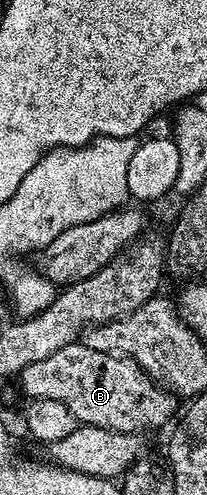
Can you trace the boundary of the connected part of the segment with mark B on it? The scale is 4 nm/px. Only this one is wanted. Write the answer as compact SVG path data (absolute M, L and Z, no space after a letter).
M79 340L67 344L57 352L52 352L51 356L45 360L28 364L19 373L19 380L21 380L22 388L25 389L26 399L59 400L59 404L71 408L78 423L98 426L104 430L114 430L124 434L141 434L146 432L145 430L157 430L160 426L167 425L168 427L179 414L178 395L174 394L172 389L157 383L135 359L126 358L120 354L95 352L95 348L87 348Z

